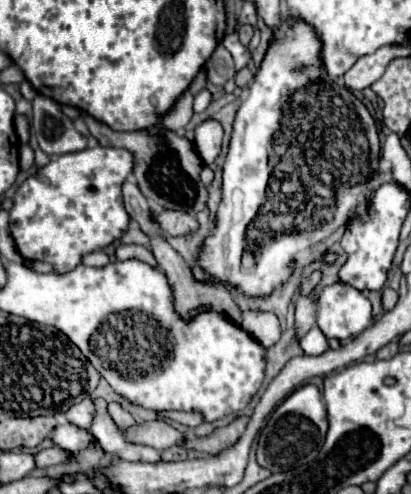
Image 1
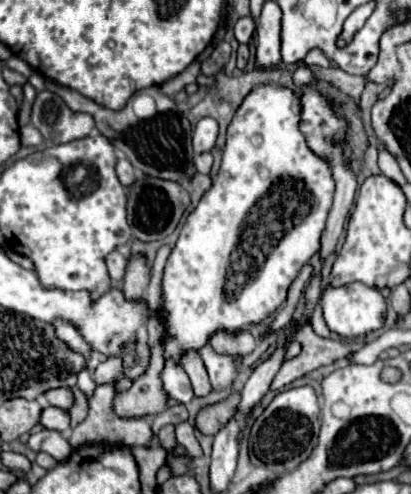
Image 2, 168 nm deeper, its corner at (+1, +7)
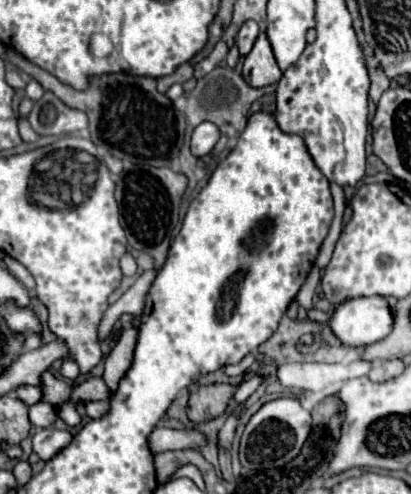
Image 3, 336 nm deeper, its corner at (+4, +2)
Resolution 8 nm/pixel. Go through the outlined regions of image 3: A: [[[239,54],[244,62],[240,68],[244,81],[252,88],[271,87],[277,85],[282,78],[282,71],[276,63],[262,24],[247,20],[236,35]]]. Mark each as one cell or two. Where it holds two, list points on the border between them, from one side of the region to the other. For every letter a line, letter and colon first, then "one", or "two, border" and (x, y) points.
A: two, border (263, 29), (257, 35), (251, 50), (242, 58)

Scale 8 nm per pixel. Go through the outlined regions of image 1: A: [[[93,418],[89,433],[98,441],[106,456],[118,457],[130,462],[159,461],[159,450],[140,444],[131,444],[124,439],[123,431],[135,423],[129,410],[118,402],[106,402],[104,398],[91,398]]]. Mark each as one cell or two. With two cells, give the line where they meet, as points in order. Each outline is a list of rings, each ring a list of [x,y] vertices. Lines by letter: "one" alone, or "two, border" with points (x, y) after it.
A: two, border (108, 404), (106, 408), (109, 416), (122, 431)

